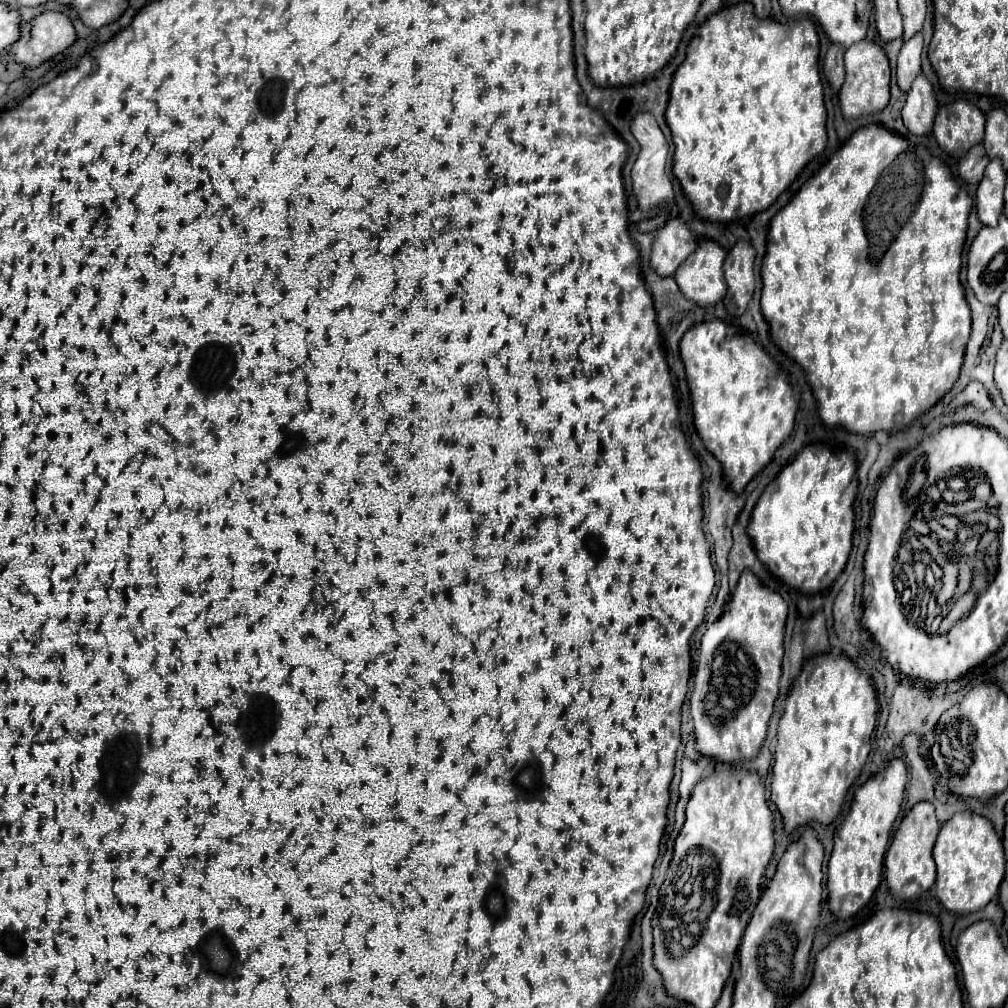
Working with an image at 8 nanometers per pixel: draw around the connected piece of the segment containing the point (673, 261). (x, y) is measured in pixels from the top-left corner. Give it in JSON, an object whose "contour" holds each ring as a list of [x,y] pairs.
{"contour":[[[671,219],[655,235],[651,251],[651,267],[661,277],[669,277],[695,249],[697,239],[693,237],[689,225],[681,219]]]}

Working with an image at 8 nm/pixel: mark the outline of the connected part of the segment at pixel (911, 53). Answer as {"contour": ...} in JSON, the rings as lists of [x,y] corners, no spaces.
{"contour":[[[923,31],[907,39],[897,57],[897,83],[903,91],[909,91],[913,79],[921,73],[921,47],[923,47]]]}

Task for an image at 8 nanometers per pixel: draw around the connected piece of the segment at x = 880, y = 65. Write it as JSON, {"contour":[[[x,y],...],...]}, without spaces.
{"contour":[[[863,39],[861,43],[853,43],[845,51],[845,69],[847,77],[839,91],[841,109],[847,119],[855,119],[865,113],[877,113],[889,103],[889,59],[881,45],[871,39]]]}

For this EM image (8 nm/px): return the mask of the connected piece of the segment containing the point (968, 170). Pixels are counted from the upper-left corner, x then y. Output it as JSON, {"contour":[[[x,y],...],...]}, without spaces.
{"contour":[[[977,143],[959,161],[959,175],[961,175],[961,179],[967,181],[967,183],[979,183],[983,179],[983,171],[985,171],[987,163],[989,163],[989,159],[985,155],[985,149],[983,149],[981,143]]]}

